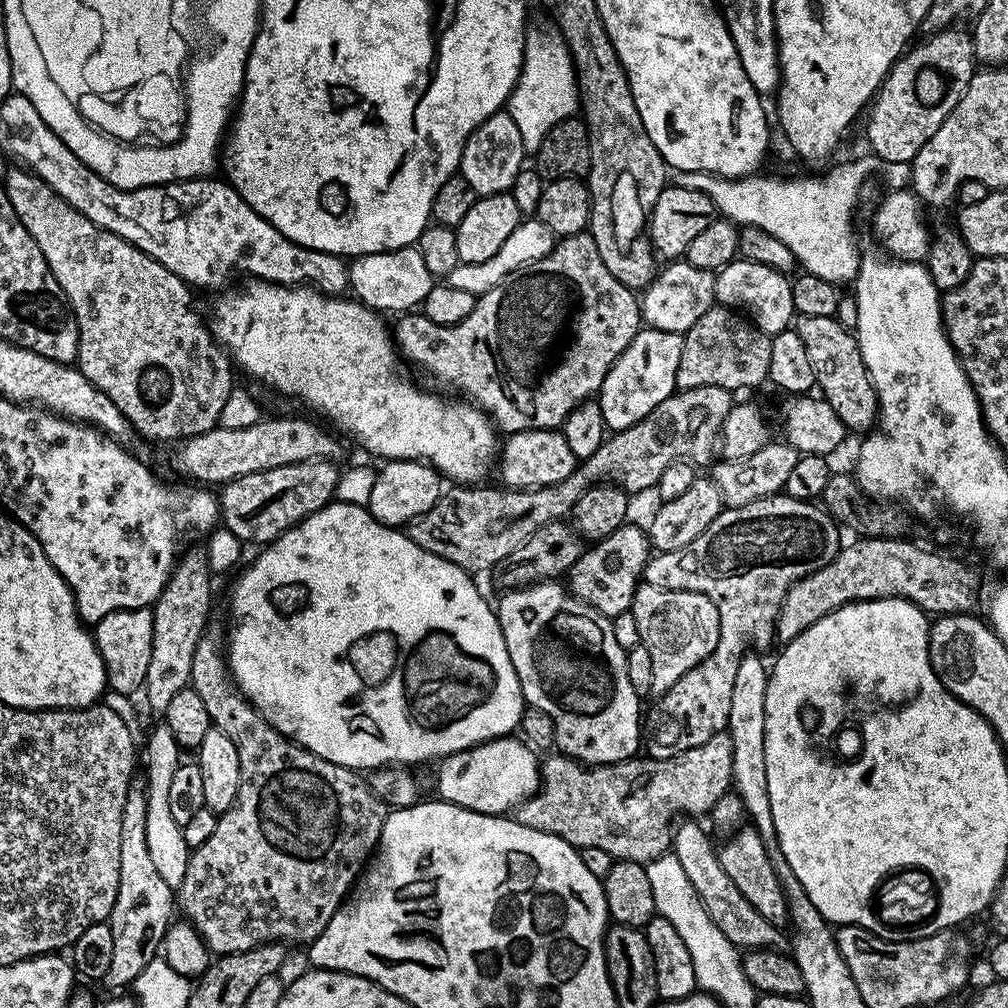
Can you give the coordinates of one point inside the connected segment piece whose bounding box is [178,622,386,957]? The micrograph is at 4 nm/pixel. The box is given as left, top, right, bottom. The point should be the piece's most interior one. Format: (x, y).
(281, 861)

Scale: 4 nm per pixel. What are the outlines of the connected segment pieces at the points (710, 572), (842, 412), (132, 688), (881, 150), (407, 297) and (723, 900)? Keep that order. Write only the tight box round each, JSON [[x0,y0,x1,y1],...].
[[644,494,842,760],[794,316,878,434],[94,608,154,697],[867,27,978,165],[348,247,434,314],[671,818,786,949]]

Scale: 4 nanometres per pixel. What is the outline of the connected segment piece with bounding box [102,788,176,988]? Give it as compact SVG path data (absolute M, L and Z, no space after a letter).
M145 789L128 790L122 816L119 892L108 919L113 935L113 960L102 981L104 986L110 988L122 988L126 985L129 987L135 983L138 974L157 957L164 937L172 925L172 912L175 913L176 910L174 889L156 871L145 840L147 804Z

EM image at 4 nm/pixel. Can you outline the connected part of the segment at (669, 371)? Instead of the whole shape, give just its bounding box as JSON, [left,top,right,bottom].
[598,326,684,432]

